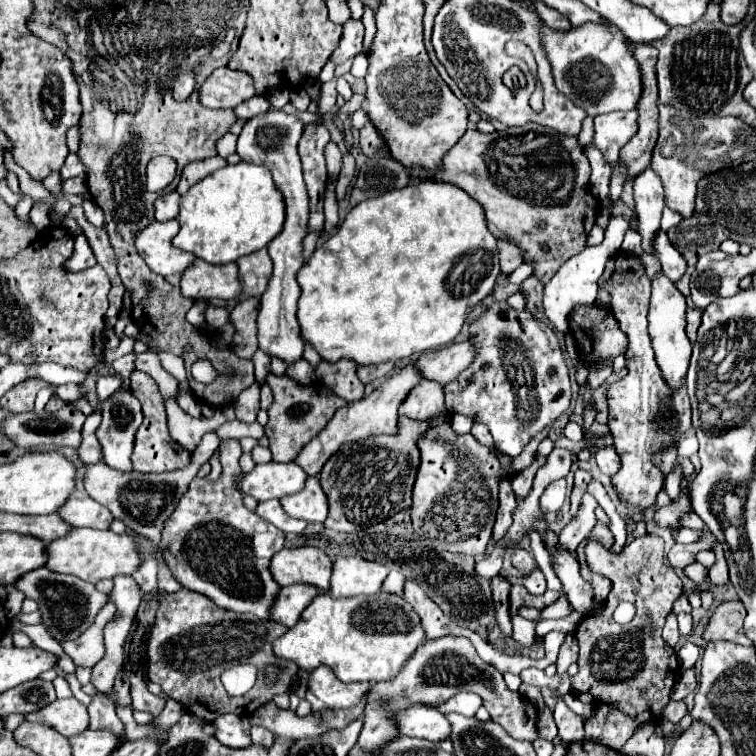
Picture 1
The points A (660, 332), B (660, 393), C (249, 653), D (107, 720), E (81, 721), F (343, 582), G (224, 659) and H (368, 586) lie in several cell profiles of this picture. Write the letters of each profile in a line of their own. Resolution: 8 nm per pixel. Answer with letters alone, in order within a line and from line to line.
A
B
C G
D
E
F H

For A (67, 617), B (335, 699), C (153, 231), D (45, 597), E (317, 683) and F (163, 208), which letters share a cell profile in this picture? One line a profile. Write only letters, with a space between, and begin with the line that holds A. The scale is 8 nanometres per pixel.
A D
B E
C
F

